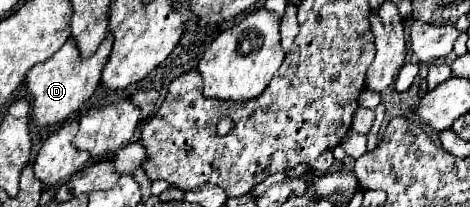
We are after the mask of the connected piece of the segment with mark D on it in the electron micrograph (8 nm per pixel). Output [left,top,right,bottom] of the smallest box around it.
[26,32,114,126]

